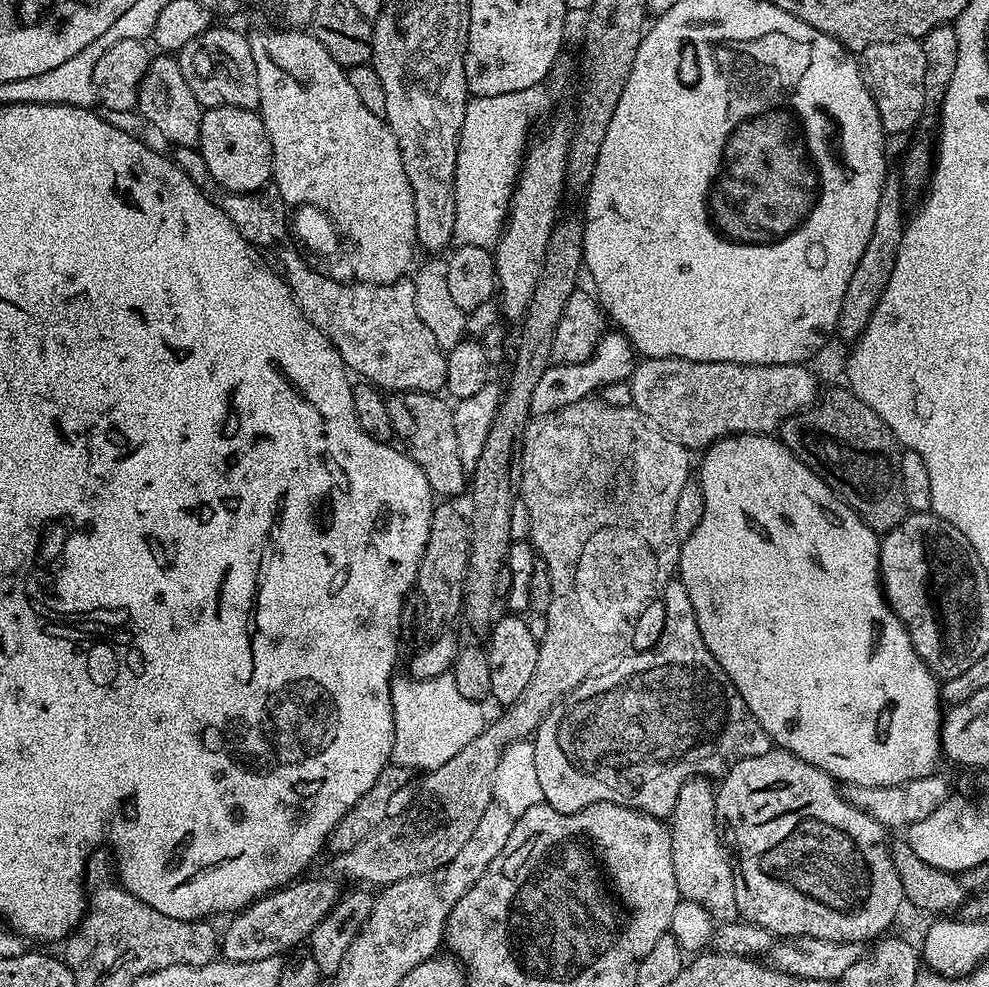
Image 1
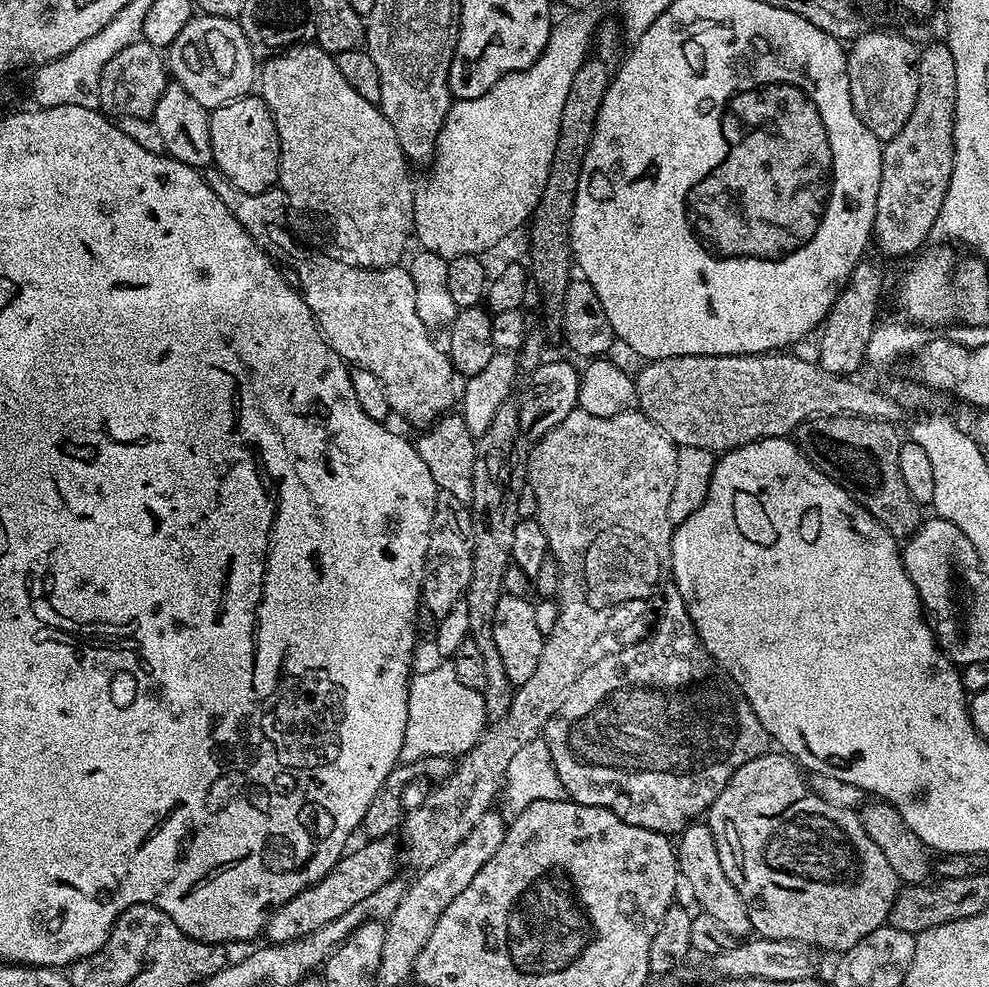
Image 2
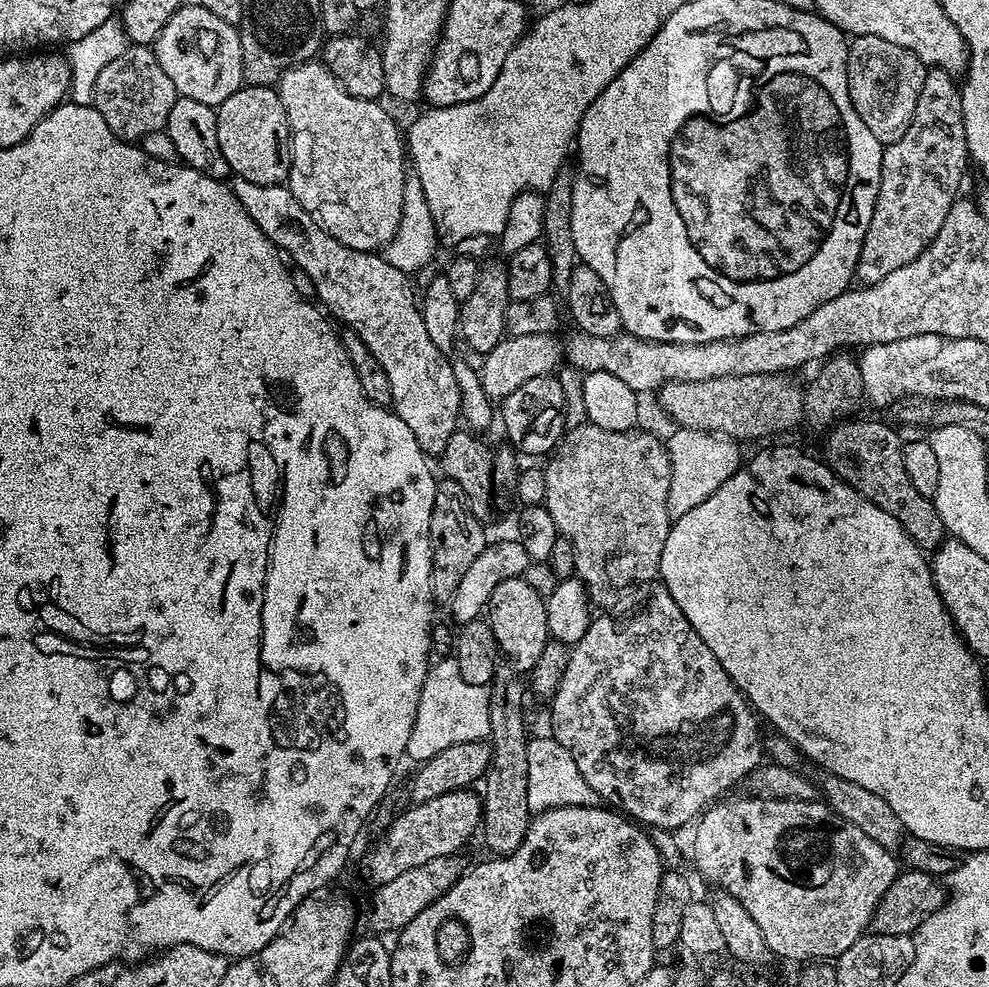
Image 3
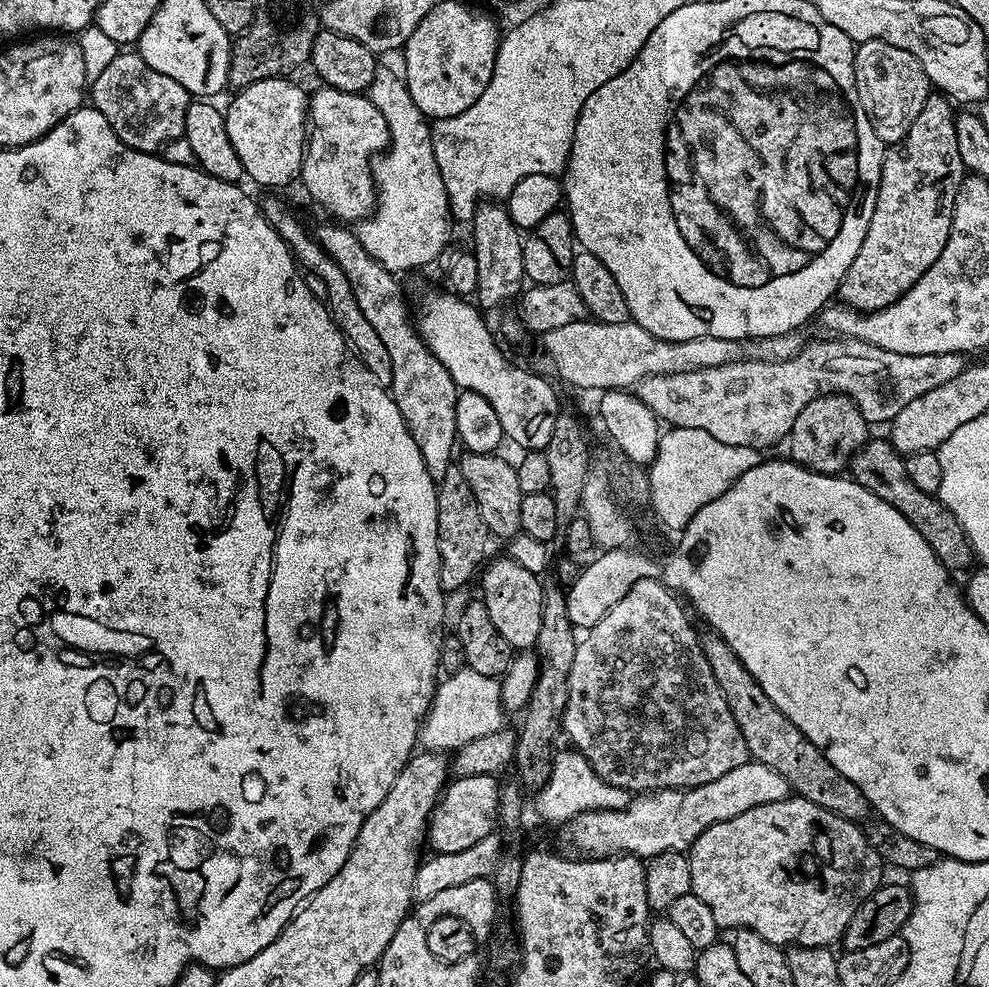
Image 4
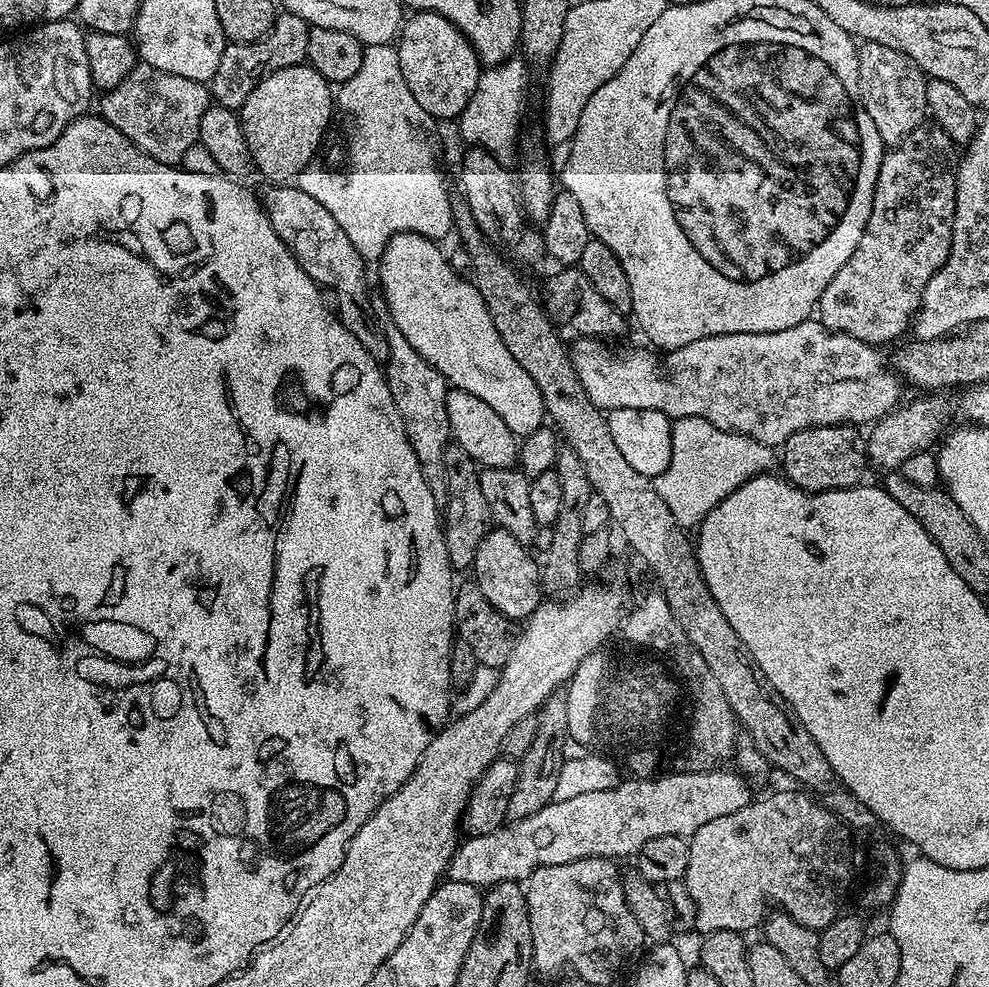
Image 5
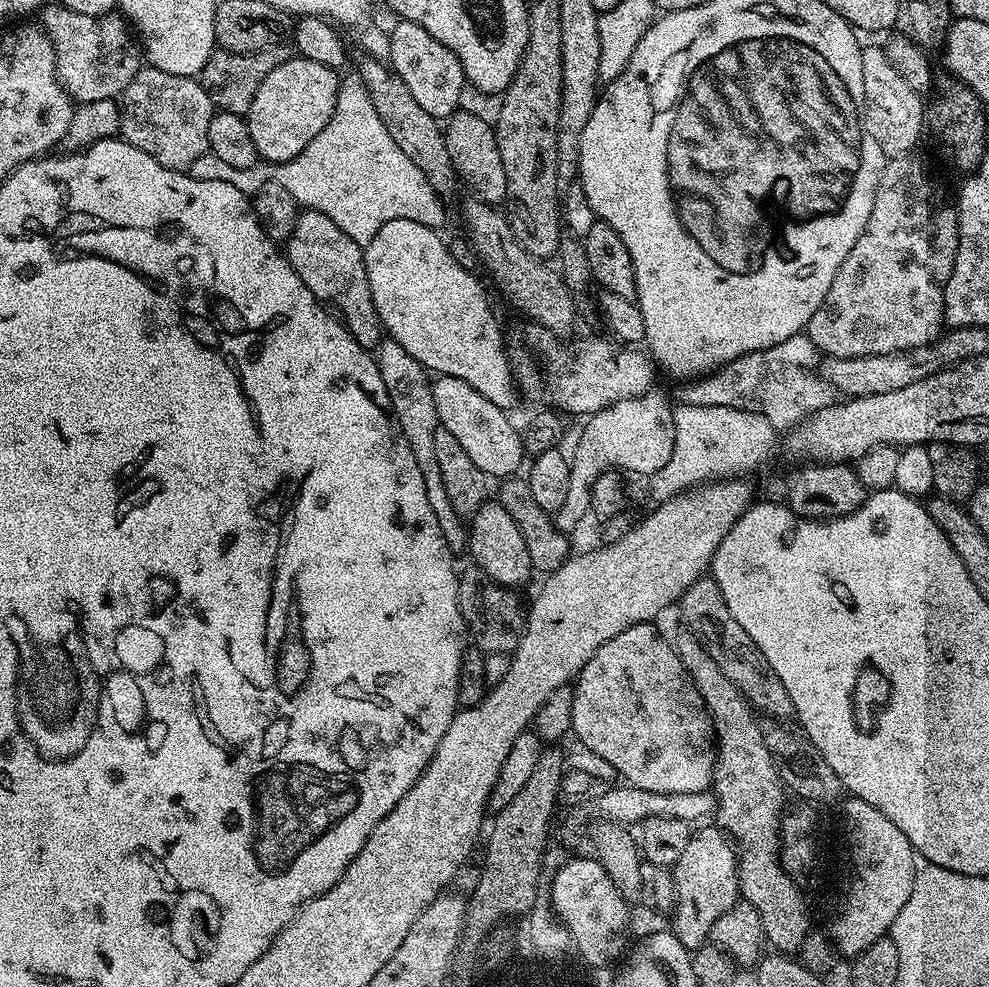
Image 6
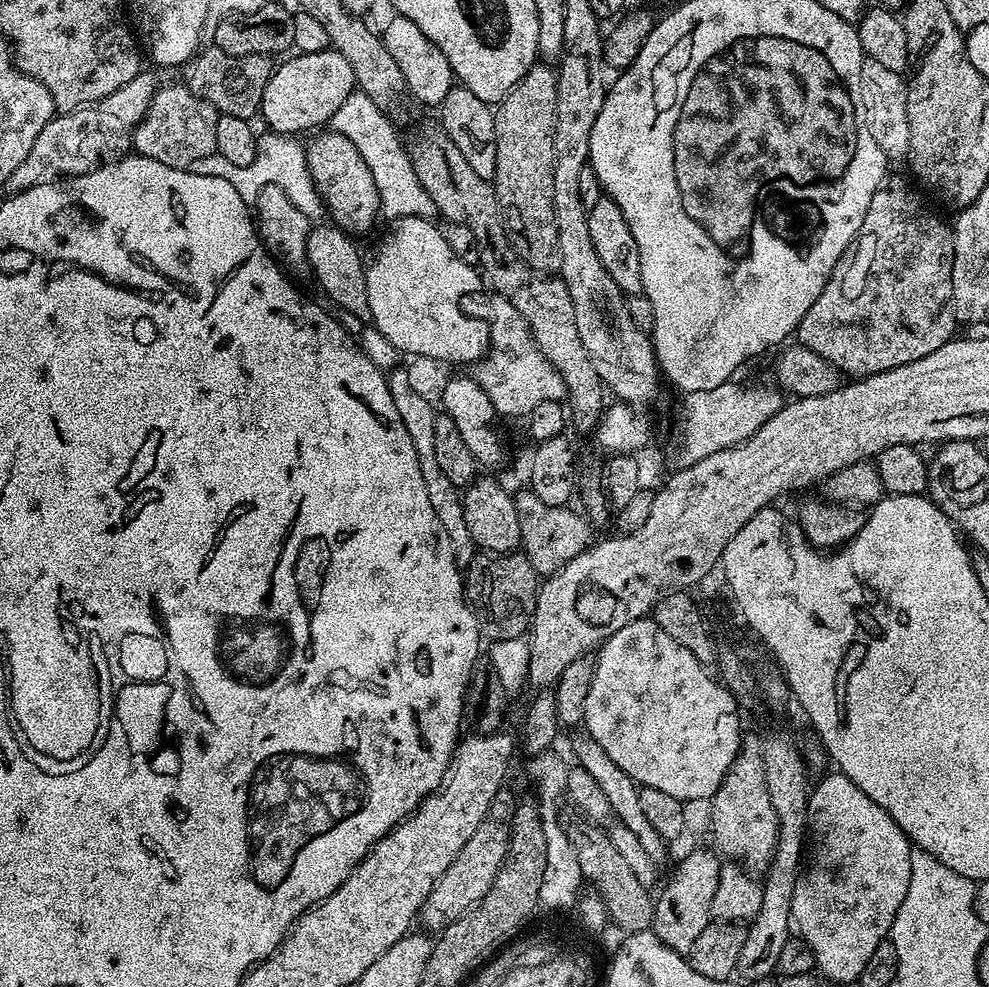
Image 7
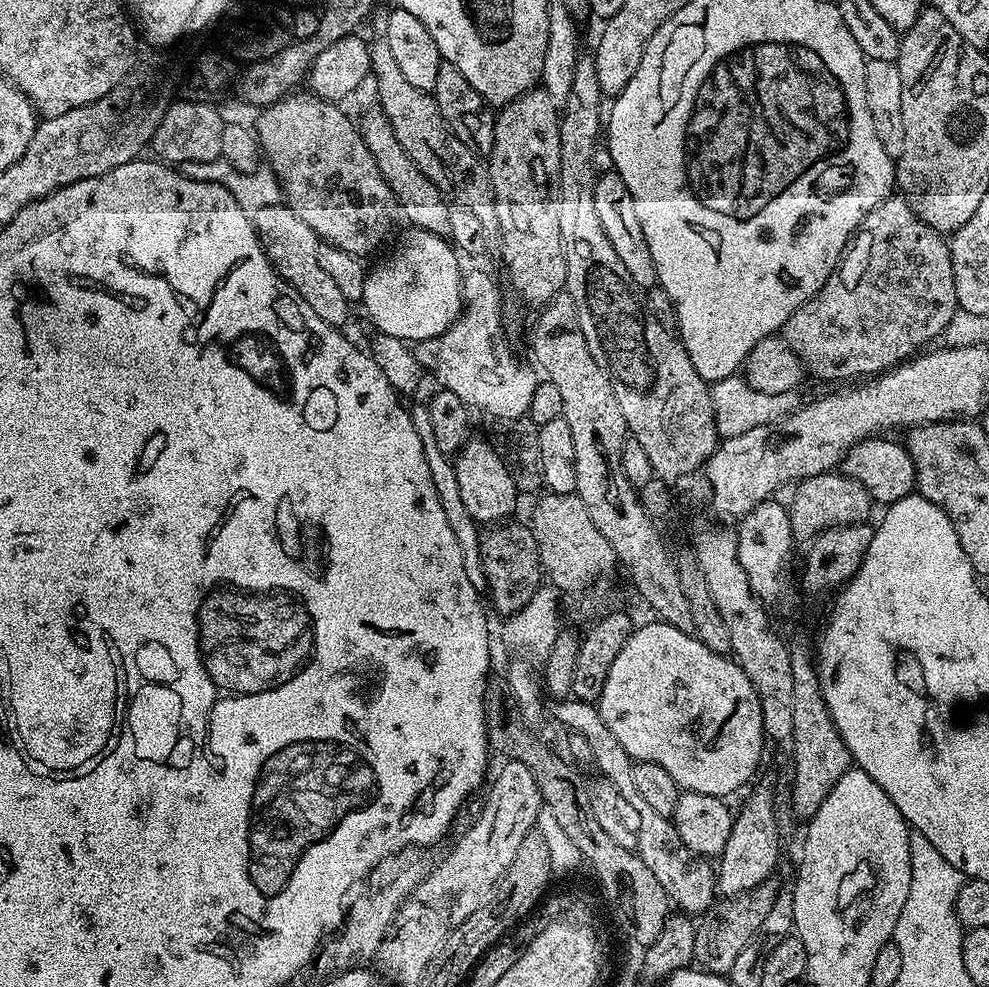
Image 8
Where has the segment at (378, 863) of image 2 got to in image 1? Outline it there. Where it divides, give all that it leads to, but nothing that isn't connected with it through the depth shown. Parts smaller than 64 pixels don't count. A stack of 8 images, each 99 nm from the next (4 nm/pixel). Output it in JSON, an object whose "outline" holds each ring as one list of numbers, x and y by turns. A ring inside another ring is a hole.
{"outline":[[300,878,291,884,285,884,283,888,278,888,274,892,269,892,267,896,261,896,259,900,248,905,247,908,235,913,228,924,228,929,222,932,222,956,225,960,234,962,258,962,262,958,271,956,283,957,291,953,293,949,311,937,314,926,326,918,326,914,336,904,342,895,342,888,335,879,323,878,324,880,308,880]]}

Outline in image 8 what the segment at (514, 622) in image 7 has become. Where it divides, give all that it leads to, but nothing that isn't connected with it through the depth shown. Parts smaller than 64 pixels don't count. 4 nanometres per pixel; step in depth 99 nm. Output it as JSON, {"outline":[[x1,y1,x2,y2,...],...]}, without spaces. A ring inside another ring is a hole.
{"outline":[[497,522,485,527,480,534,480,561,484,571,483,583,488,584,488,596,492,599,491,606,497,613,511,618,516,612,526,606,542,585,542,569,538,558,538,542,534,542,534,534,527,523]]}

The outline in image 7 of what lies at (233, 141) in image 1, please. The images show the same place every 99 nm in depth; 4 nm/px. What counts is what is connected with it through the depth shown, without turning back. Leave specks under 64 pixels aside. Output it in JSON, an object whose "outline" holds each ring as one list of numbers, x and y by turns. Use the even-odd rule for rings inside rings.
{"outline":[[331,47,324,48,318,53,301,52,292,55,287,57,289,60,285,64,277,63,273,67,272,77,266,82,266,90,262,94,259,115,264,116,265,122,268,123,265,125,273,132,311,133,327,125,338,106,342,106,342,102,346,102,346,98,354,91,354,69,342,54,338,54]]}

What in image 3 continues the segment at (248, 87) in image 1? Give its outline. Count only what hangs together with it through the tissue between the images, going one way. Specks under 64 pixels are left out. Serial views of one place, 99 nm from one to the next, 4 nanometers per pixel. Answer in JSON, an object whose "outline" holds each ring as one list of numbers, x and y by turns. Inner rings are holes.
{"outline":[[198,2,185,3,176,11,174,18,170,18,166,26,162,26,162,34,158,34,154,51,158,66,162,66,162,71,170,78,170,82,174,82,177,93,186,98,194,98,194,102,206,102,219,106,244,84,242,46,237,25,222,22,222,18,210,14,210,10,206,10]]}

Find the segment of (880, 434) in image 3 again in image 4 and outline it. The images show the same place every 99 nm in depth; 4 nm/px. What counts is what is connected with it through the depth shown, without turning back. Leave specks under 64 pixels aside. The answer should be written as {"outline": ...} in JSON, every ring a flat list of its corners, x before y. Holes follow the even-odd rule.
{"outline":[[872,438,864,447,859,448,852,456,850,476,863,488,870,490,870,494,878,494,882,502,890,502,890,506,894,506,894,510,898,510,898,514,902,514,902,518,906,518,906,522,910,522,910,526,914,526,914,530,918,530,918,534,926,538,926,542,932,547,936,557,944,563,945,568,959,574,963,568,973,567,972,547,958,518,954,518,954,514,950,514,947,506,933,493,918,490,918,486,910,482,910,474,906,474,904,456,897,452,887,439]]}

